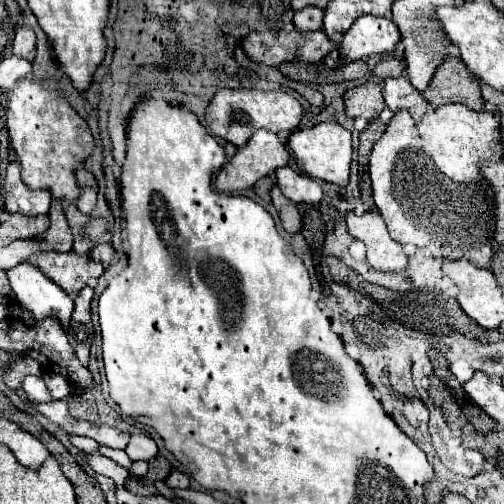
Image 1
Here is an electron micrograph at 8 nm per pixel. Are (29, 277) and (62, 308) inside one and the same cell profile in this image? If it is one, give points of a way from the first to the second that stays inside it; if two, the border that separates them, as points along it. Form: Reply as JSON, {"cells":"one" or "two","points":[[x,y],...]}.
{"cells":"one","points":[[46,301]]}

